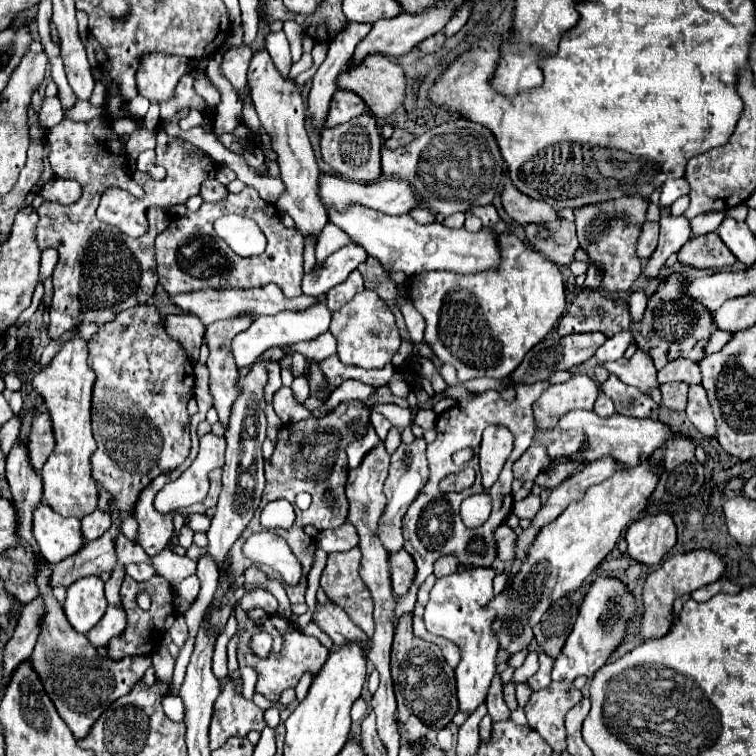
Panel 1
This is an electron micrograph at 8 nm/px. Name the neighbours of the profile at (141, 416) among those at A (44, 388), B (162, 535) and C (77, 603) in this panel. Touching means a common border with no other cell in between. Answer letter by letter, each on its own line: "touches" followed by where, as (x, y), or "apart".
A: touches (91, 418)
B: touches (152, 481)
C: touches (83, 578)

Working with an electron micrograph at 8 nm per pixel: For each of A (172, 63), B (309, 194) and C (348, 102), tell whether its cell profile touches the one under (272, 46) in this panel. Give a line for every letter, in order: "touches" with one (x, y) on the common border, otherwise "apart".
A: apart
B: touches (274, 64)
C: apart

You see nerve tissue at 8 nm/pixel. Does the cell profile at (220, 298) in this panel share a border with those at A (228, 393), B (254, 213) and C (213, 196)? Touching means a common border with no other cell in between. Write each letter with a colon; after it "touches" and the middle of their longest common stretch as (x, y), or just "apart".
A: touches (229, 318)
B: touches (241, 288)
C: apart

